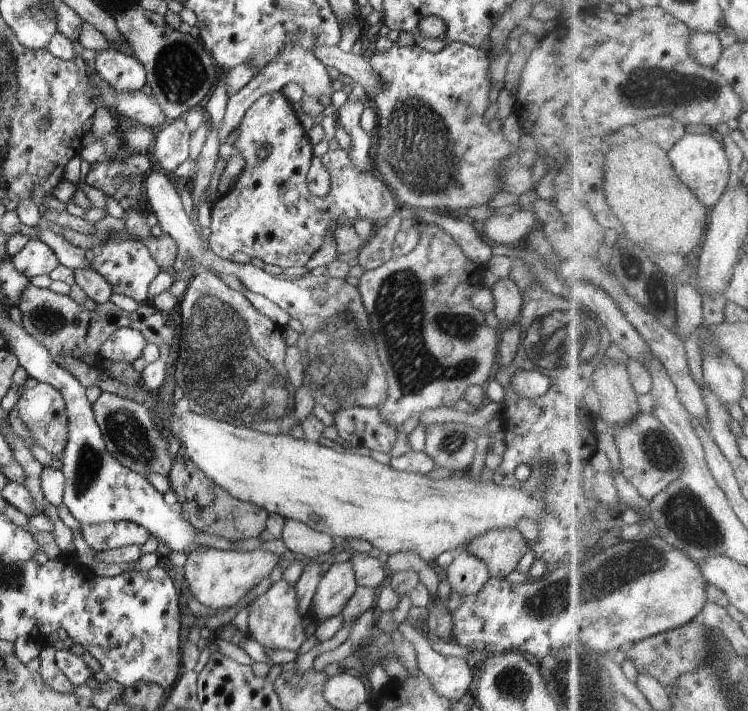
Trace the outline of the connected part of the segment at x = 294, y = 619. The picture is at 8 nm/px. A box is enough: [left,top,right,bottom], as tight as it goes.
[247,580,306,653]

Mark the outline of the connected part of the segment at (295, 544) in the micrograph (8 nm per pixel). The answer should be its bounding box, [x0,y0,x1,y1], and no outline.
[281,519,334,558]

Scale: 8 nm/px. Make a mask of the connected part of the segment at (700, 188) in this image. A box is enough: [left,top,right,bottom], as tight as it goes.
[669,133,732,210]

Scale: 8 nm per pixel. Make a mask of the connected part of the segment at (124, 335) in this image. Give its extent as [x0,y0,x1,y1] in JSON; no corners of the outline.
[99,328,147,364]

